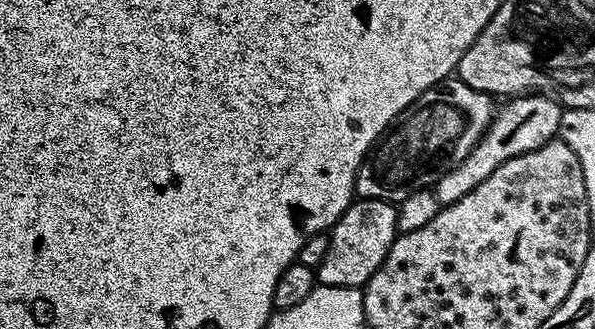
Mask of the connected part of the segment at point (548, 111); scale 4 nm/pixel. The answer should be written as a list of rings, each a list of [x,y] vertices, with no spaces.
[[[526,94],[515,96],[504,101],[505,104],[496,109],[489,129],[481,136],[481,141],[473,147],[473,152],[459,166],[450,168],[435,185],[437,200],[442,206],[459,202],[463,194],[471,194],[483,178],[495,174],[503,162],[515,158],[519,154],[533,152],[549,140],[554,139],[561,131],[562,105],[544,94]]]

